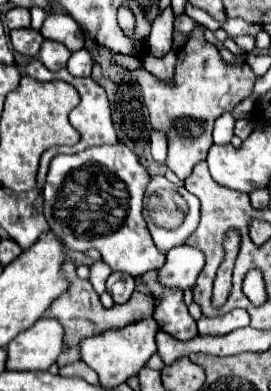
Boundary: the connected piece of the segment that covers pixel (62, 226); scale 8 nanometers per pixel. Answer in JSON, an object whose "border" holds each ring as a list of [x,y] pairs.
{"border":[[[101,145],[77,155],[53,157],[43,187],[45,219],[71,251],[99,249],[103,261],[113,271],[141,277],[147,271],[161,269],[165,255],[157,251],[143,219],[143,195],[149,185],[149,173],[135,153],[123,145]]]}

